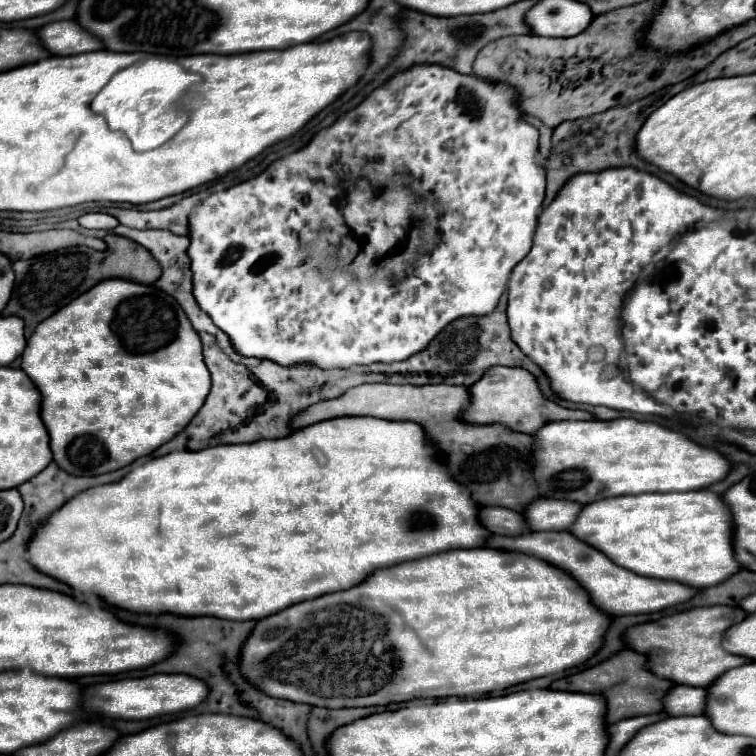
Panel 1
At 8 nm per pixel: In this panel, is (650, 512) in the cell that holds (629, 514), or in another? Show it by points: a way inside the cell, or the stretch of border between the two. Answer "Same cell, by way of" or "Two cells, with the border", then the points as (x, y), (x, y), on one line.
Same cell, by way of (640, 515)

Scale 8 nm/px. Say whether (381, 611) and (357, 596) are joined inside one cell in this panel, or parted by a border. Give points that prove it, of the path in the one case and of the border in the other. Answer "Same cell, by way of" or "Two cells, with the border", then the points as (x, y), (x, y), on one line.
Same cell, by way of (370, 605)

